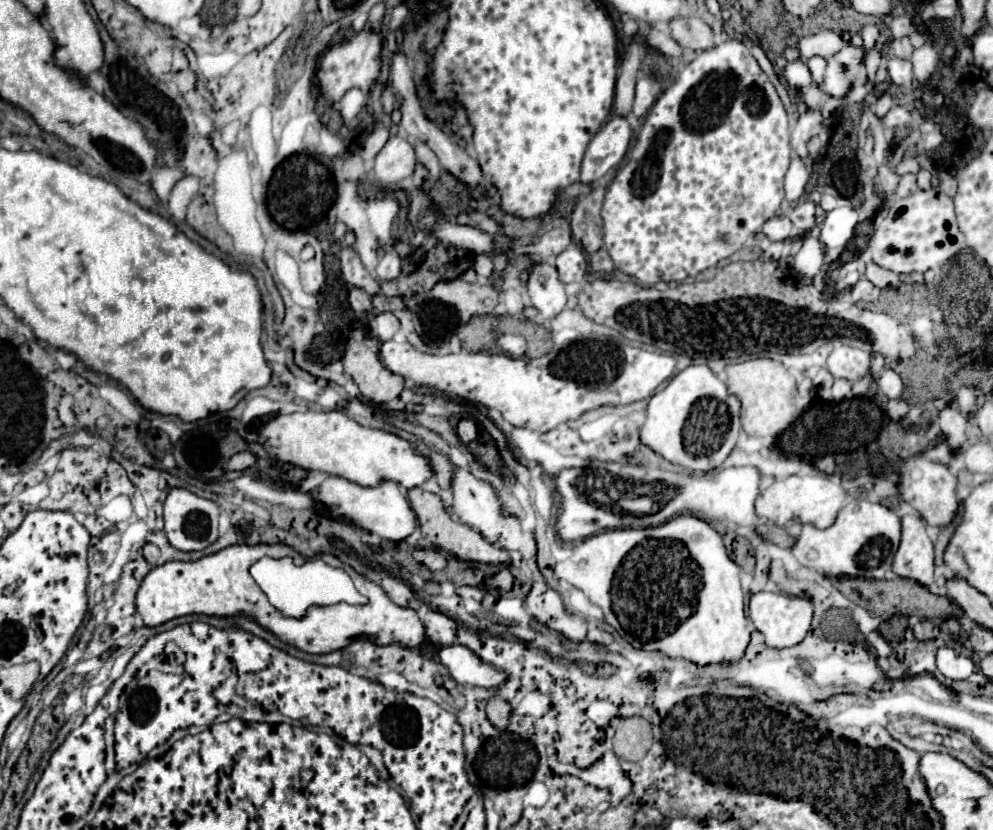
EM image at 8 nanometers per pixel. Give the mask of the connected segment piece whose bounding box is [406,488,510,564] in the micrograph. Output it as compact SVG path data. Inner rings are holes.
M412 488L408 490L408 502L410 502L410 508L416 512L416 518L418 518L418 526L420 526L420 532L424 536L424 540L436 548L442 548L450 554L454 554L456 558L460 560L470 560L470 562L484 562L484 564L508 564L510 558L504 550L500 548L494 548L490 542L486 542L482 538L480 532L476 532L474 528L466 526L466 524L460 524L456 520L452 520L446 510L444 510L444 504L442 500L432 494L432 492L424 492L420 488Z

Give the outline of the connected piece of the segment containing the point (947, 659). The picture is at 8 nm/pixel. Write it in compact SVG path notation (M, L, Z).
M940 648L936 652L936 666L946 678L952 680L966 680L976 670L970 658L956 654L952 648Z

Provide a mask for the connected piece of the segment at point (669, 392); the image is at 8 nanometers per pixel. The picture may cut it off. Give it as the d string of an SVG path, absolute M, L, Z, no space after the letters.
M688 366L678 372L664 390L650 398L640 442L672 464L706 472L718 468L732 452L740 432L738 412L738 398L728 394L726 384L720 382L708 366Z

